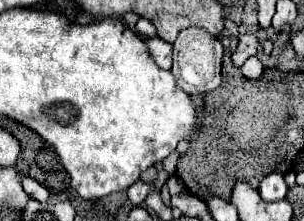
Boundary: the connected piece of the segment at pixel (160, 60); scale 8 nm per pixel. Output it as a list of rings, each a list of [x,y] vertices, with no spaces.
[[[153,37],[153,39],[145,39],[145,45],[147,45],[147,51],[151,53],[153,61],[161,69],[171,69],[171,51],[173,51],[171,43],[167,43],[159,37]]]

